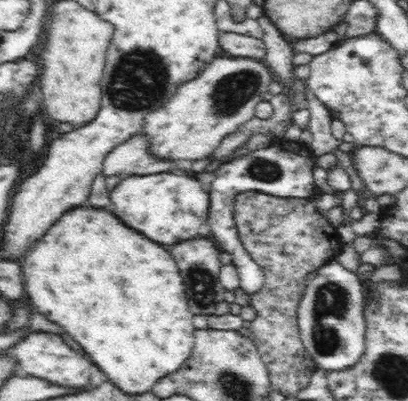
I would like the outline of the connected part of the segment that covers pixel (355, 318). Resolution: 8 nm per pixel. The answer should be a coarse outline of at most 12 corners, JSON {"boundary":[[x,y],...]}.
{"boundary":[[335,258],[297,305],[305,351],[339,371],[365,349],[364,291]]}

